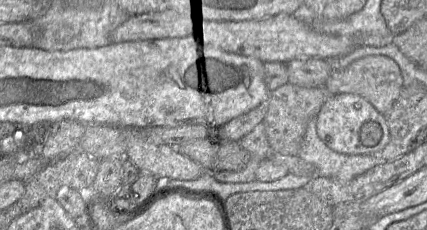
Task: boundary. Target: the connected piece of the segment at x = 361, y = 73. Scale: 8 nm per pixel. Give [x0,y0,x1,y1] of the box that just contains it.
[324,55,403,115]

